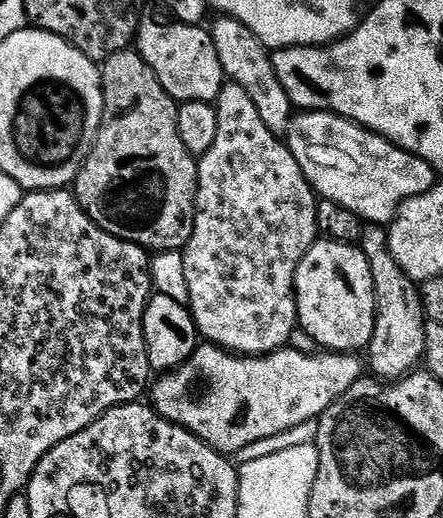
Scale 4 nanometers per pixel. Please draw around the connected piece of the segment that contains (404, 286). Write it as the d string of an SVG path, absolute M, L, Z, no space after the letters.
M369 224L361 233L359 247L371 266L375 282L377 317L375 330L367 349L367 368L382 382L401 380L409 375L425 358L425 302L419 284L408 277L395 262L388 248L388 231L380 224Z

